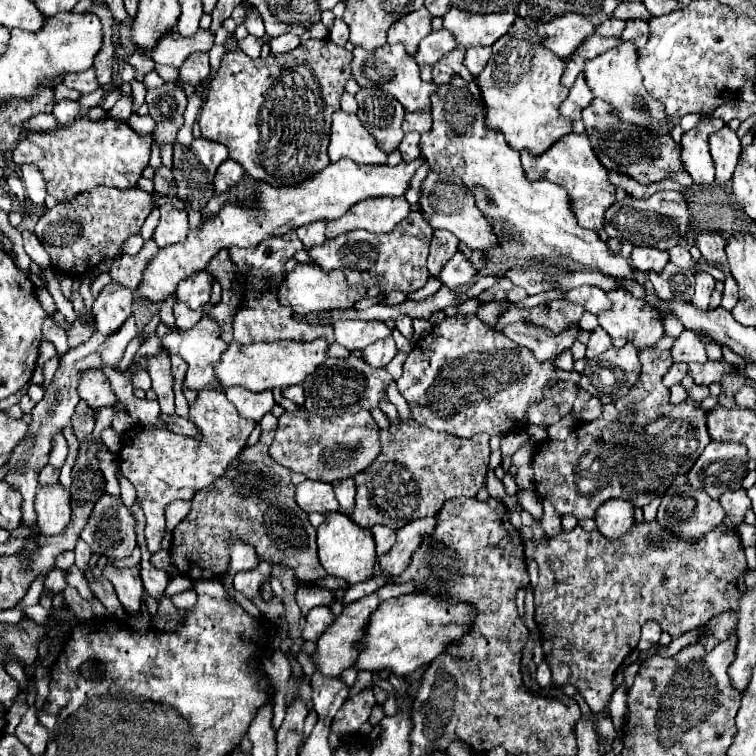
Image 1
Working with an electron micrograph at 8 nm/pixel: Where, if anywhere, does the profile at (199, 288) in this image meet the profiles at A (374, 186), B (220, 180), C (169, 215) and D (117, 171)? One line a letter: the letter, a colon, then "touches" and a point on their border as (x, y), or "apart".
A: touches (186, 278)
B: apart
C: apart
D: apart

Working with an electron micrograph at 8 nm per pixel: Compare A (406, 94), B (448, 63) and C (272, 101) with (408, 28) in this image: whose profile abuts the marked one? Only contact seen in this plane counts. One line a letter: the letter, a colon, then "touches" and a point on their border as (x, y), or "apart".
A: touches (403, 46)
B: apart
C: apart

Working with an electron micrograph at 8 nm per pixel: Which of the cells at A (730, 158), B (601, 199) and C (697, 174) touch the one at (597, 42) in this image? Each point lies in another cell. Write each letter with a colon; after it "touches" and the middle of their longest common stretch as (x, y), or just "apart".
A: apart
B: apart
C: apart

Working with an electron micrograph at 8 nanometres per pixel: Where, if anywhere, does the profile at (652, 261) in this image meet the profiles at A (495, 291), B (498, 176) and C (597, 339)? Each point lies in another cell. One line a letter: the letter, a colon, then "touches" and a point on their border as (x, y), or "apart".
A: apart
B: touches (630, 264)
C: apart

